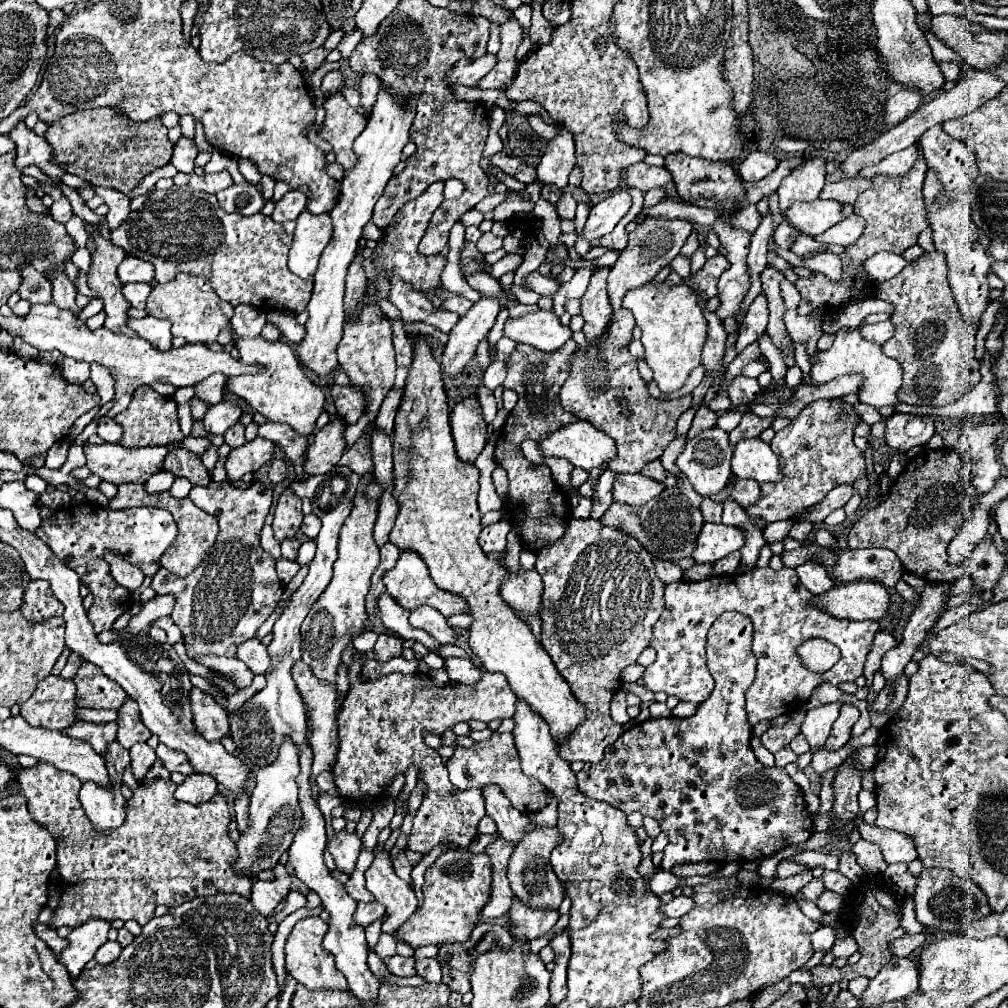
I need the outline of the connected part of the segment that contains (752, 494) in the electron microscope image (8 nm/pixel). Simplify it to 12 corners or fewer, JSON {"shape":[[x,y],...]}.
{"shape":[[733,478],[723,492],[709,496],[715,502],[735,500],[749,506],[759,498],[755,480]]}

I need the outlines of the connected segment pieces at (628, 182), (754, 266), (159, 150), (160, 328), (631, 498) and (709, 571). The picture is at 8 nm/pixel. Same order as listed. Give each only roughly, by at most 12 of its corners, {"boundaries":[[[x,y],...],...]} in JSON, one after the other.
{"boundaries":[[[639,162],[623,172],[621,186],[677,196],[667,168]],[[767,214],[751,236],[751,288],[743,300],[743,314],[761,294],[761,272],[767,264],[767,240],[773,234],[773,220]],[[113,108],[49,124],[53,164],[129,194],[169,164],[159,118]],[[145,316],[127,326],[159,350],[171,348],[171,322]],[[619,474],[613,500],[641,506],[665,490],[641,474]],[[693,564],[683,580],[701,582],[713,576],[713,566]]]}

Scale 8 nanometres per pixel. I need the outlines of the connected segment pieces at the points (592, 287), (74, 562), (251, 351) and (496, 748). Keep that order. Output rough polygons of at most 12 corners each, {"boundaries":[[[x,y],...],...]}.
{"boundaries":[[[609,266],[597,268],[581,296],[583,332],[599,340],[611,320]],[[161,508],[57,510],[35,534],[93,594],[95,634],[133,606],[107,548],[153,574],[177,538]],[[233,334],[241,362],[227,390],[309,436],[325,394],[283,340]],[[493,732],[447,760],[455,788],[489,782],[523,814],[547,788],[525,776],[511,732]]]}

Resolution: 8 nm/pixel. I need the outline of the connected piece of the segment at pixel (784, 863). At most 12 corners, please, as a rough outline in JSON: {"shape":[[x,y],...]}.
{"shape":[[795,860],[777,864],[777,878],[795,876],[809,870]]}

